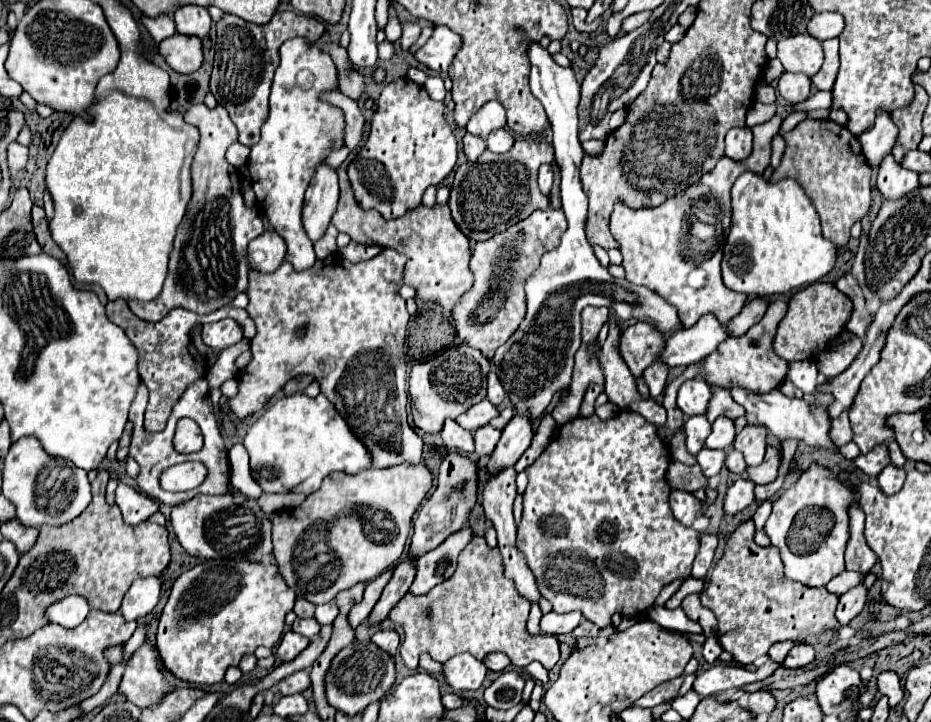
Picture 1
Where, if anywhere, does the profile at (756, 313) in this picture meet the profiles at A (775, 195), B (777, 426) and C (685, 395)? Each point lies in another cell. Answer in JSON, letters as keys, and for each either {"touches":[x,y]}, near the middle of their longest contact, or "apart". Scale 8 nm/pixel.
{"A":{"touches":[760,296]},"B":"apart","C":"apart"}

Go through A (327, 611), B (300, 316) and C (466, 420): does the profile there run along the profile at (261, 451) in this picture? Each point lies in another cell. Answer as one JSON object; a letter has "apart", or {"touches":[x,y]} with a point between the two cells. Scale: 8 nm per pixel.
{"A":"apart","B":{"touches":[350,427]},"C":"apart"}

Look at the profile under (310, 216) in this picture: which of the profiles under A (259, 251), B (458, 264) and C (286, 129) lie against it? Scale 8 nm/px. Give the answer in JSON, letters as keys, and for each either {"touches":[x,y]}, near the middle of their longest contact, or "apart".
{"A":"apart","B":{"touches":[339,196]},"C":{"touches":[303,203]}}

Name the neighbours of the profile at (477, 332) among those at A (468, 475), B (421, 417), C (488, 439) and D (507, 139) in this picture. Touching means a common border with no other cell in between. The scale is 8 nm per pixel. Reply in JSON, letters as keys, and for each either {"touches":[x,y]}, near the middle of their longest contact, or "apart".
{"A":"apart","B":{"touches":[478,350]},"C":"apart","D":"apart"}

